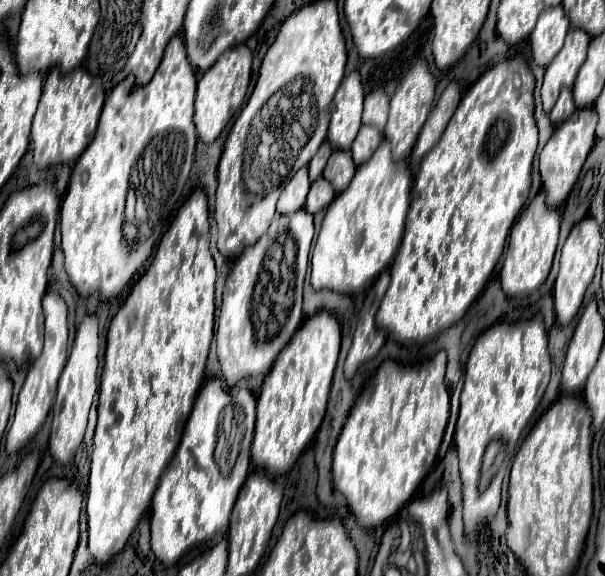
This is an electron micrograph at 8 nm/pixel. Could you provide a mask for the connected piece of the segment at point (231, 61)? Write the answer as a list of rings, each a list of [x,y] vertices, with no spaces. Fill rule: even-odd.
[[[237,45],[227,49],[217,63],[201,77],[199,85],[197,85],[197,99],[195,99],[195,127],[197,127],[197,135],[203,143],[213,143],[221,131],[225,129],[225,125],[229,123],[229,119],[233,117],[233,113],[243,105],[245,95],[247,95],[247,87],[251,81],[251,51],[247,45]]]

